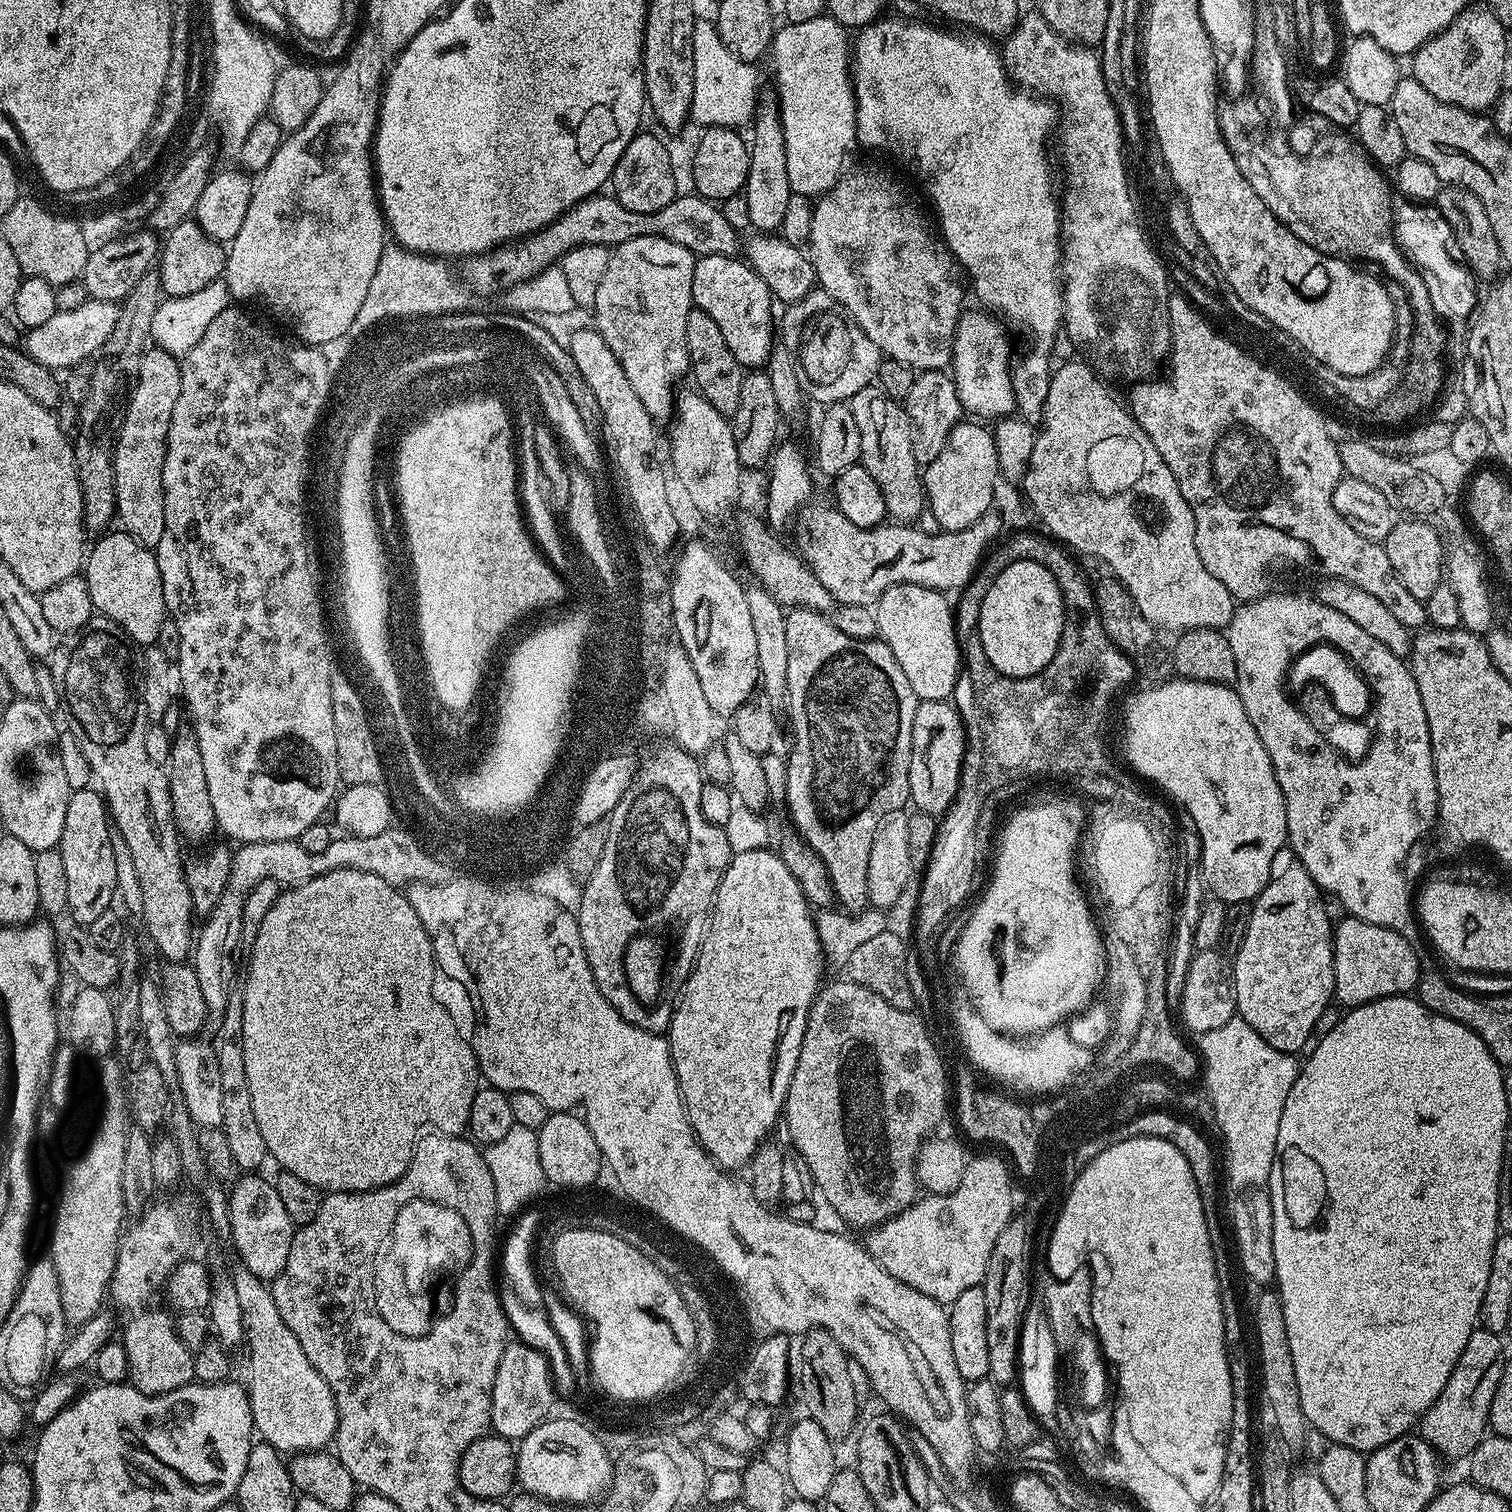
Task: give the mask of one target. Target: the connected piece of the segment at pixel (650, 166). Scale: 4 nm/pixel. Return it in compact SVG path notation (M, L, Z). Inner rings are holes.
M647 130L637 132L630 146L622 150L622 158L618 158L614 166L610 192L619 204L631 212L662 210L662 206L666 206L678 195L676 172L672 169L672 156L668 153L667 146Z

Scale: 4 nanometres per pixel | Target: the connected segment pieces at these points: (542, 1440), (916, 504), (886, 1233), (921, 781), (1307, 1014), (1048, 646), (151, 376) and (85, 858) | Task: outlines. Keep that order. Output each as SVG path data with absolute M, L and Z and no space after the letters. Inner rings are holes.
M549 1418L519 1441L516 1448L516 1484L525 1493L540 1496L556 1506L580 1506L586 1488L612 1485L613 1457L602 1450L595 1431L576 1420Z
M870 383L850 401L858 434L862 434L860 463L878 482L882 498L886 498L888 516L896 522L915 522L926 511L922 465L914 458L912 437L914 429L908 409L901 401L890 398L884 389Z
M976 1156L973 1160L971 1157L965 1163L962 1182L953 1192L945 1196L921 1195L916 1203L867 1233L866 1247L874 1262L878 1262L886 1274L898 1278L898 1282L906 1282L906 1286L945 1306L953 1304L958 1294L981 1287L990 1254L994 1254L994 1242L998 1242L998 1234L1014 1219L1012 1180L1008 1170L1010 1172L1009 1165L1004 1165L996 1156Z
M951 699L922 700L914 710L912 749L910 750L910 800L915 811L943 817L954 802L964 765L964 722Z
M1291 862L1284 869L1277 871L1272 879L1268 881L1256 897L1252 904L1250 914L1250 926L1246 926L1246 938L1242 938L1242 946L1234 953L1234 963L1232 964L1232 983L1236 989L1236 1011L1239 1019L1245 1020L1270 1046L1274 1046L1283 1052L1299 1053L1299 1048L1313 1039L1318 1017L1322 1015L1322 1010L1326 1010L1333 1003L1336 987L1334 986L1334 950L1332 949L1332 933L1334 931L1333 917L1328 917L1328 912L1324 909L1325 897L1322 895L1319 886L1310 878L1310 874L1298 862Z
M1033 560L1008 562L1008 565L1000 573L997 571L993 575L990 590L986 590L986 598L982 598L978 635L988 663L997 672L1007 676L1038 674L1050 663L1058 650L1064 629L1064 613L1064 599L1058 590L1058 582L1046 566Z
M155 346L149 347L142 358L142 366L138 370L136 385L132 387L132 395L128 397L128 409L120 432L116 436L116 446L112 449L112 465L114 466L114 486L116 487L116 516L119 527L133 536L144 548L153 550L162 542L162 530L166 530L166 506L164 505L164 487L162 486L162 466L166 458L170 418L174 414L174 402L178 402L178 390L182 390L182 374L180 360L166 354L166 350Z
M95 787L75 789L66 806L66 826L62 826L62 838L58 850L62 854L62 863L66 869L66 882L68 884L70 898L68 899L68 912L73 916L75 923L87 926L98 918L98 914L109 911L111 899L115 894L115 864L113 847L110 844L110 823L108 805L101 793Z

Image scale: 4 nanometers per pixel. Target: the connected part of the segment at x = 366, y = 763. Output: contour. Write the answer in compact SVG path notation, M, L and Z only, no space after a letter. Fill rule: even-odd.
M333 670L330 674L330 707L334 710L334 742L338 742L338 774L341 781L345 785L380 784L385 779L385 768L377 737L375 740L359 690L340 670Z

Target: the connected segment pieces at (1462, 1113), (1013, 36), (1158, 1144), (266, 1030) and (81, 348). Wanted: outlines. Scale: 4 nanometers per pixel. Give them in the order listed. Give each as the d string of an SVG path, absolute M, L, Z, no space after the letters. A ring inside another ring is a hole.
M1401 994L1401 995L1398 995L1398 996L1387 996L1387 997L1386 997L1386 998L1382 998L1382 999L1381 999L1381 1000L1372 1000L1372 1001L1371 1001L1371 1002L1369 1002L1369 1003L1368 1003L1368 1004L1359 1004L1359 1006L1358 1006L1358 1007L1357 1007L1357 1008L1348 1008L1348 1009L1347 1009L1347 1011L1345 1011L1345 1012L1344 1012L1344 1013L1343 1013L1343 1015L1341 1015L1341 1017L1340 1017L1340 1021L1339 1021L1339 1022L1338 1022L1338 1026L1334 1026L1334 1030L1330 1030L1330 1034L1326 1034L1326 1035L1325 1035L1325 1036L1321 1036L1321 1037L1319 1037L1319 1039L1317 1039L1317 1040L1316 1040L1316 1041L1315 1041L1315 1044L1316 1044L1316 1049L1314 1049L1314 1050L1313 1050L1313 1052L1312 1052L1312 1053L1310 1053L1310 1054L1309 1054L1309 1056L1308 1056L1308 1061L1306 1061L1306 1062L1305 1062L1305 1061L1303 1061L1303 1064L1302 1064L1302 1067L1301 1067L1301 1070L1300 1070L1300 1072L1299 1072L1299 1074L1297 1074L1297 1075L1296 1075L1296 1081L1295 1081L1295 1082L1294 1082L1294 1086L1290 1086L1290 1094L1289 1094L1289 1096L1288 1096L1288 1097L1286 1097L1286 1106L1285 1106L1285 1108L1283 1108L1283 1109L1282 1109L1282 1122L1278 1122L1278 1146L1277 1146L1277 1147L1276 1147L1276 1153L1275 1153L1275 1154L1274 1154L1274 1166L1273 1166L1273 1167L1272 1167L1272 1169L1271 1169L1271 1170L1270 1170L1270 1178L1269 1178L1269 1179L1268 1179L1268 1183L1267 1183L1267 1185L1266 1185L1266 1191L1267 1191L1267 1193L1268 1193L1268 1197L1269 1197L1269 1198L1270 1198L1270 1199L1271 1199L1271 1200L1272 1200L1272 1213L1273 1213L1273 1214L1274 1214L1274 1266L1275 1266L1275 1267L1276 1267L1276 1279L1275 1279L1275 1281L1274 1281L1274 1284L1275 1284L1275 1287L1276 1287L1276 1288L1277 1288L1277 1289L1278 1289L1278 1295L1279 1295L1279 1298L1280 1298L1280 1300L1281 1300L1281 1306L1282 1306L1282 1314L1283 1314L1283 1315L1284 1315L1284 1318L1285 1318L1285 1322L1286 1322L1286 1333L1287 1333L1287 1337L1288 1337L1288 1338L1289 1338L1289 1340L1290 1340L1290 1354L1291 1354L1291 1355L1292 1355L1292 1358L1293 1358L1293 1360L1294 1360L1294 1373L1295 1373L1295 1377L1296 1377L1296 1379L1297 1379L1297 1382L1298 1382L1298 1398L1300 1398L1300 1399L1301 1399L1301 1406L1302 1406L1302 1414L1303 1414L1303 1415L1304 1415L1304 1417L1305 1417L1305 1419L1306 1419L1306 1420L1307 1420L1307 1423L1308 1423L1308 1424L1309 1424L1309 1425L1311 1425L1311 1427L1312 1427L1312 1428L1313 1428L1313 1429L1316 1429L1316 1430L1318 1430L1318 1431L1321 1431L1321 1432L1322 1432L1322 1434L1323 1434L1323 1435L1325 1435L1325 1436L1326 1436L1326 1438L1328 1438L1328 1439L1329 1439L1329 1440L1330 1440L1330 1441L1331 1441L1331 1443L1333 1443L1333 1444L1341 1444L1341 1445L1342 1445L1342 1446L1346 1446L1346 1447L1347 1447L1347 1448L1353 1448L1353 1449L1354 1449L1354 1450L1358 1450L1358 1451L1359 1451L1359 1452L1362 1452L1362 1453L1365 1453L1365 1454L1367 1454L1367 1453L1369 1453L1369 1452L1372 1452L1372 1451L1374 1451L1374 1449L1375 1449L1375 1448L1380 1448L1380 1447L1382 1447L1382 1446L1383 1446L1383 1444L1389 1444L1389 1443L1390 1443L1390 1442L1394 1442L1394 1441L1395 1441L1395 1440L1397 1440L1397 1439L1398 1439L1398 1437L1399 1437L1399 1436L1406 1436L1406 1435L1409 1435L1409 1433L1411 1433L1411 1432L1412 1432L1412 1431L1413 1431L1413 1429L1415 1429L1415 1428L1416 1428L1416 1427L1417 1427L1417 1425L1419 1425L1419 1423L1420 1423L1420 1420L1421 1420L1421 1419L1422 1419L1422 1418L1423 1418L1423 1417L1424 1417L1424 1412L1425 1412L1425 1411L1426 1411L1426 1409L1428 1409L1428 1407L1429 1407L1429 1406L1430 1406L1430 1405L1431 1405L1431 1404L1433 1404L1433 1402L1434 1402L1434 1401L1435 1401L1435 1400L1436 1400L1436 1399L1437 1399L1437 1398L1438 1398L1438 1394L1442 1394L1442 1386L1446 1386L1446 1378L1450 1378L1450 1374L1451 1374L1451 1373L1452 1373L1452 1371L1453 1371L1453 1370L1454 1370L1454 1366L1458 1366L1458 1358L1462 1358L1462 1350L1466 1350L1466 1342L1470 1342L1470 1334L1471 1334L1471 1333L1472 1333L1472 1331L1474 1331L1474 1330L1475 1330L1475 1329L1476 1329L1476 1328L1477 1328L1477 1326L1478 1326L1478 1321L1479 1321L1479 1318L1480 1318L1480 1307L1481 1307L1481 1306L1482 1306L1482 1294L1486 1294L1486 1281L1487 1281L1487 1280L1488 1280L1488 1279L1490 1279L1490 1258L1491 1258L1491 1257L1492 1257L1492 1251L1493 1251L1493 1250L1494 1250L1494 1242L1495 1242L1495 1241L1496 1241L1496 1238L1497 1238L1497 1235L1498 1235L1498 1233L1499 1233L1499 1232L1500 1232L1500 1231L1501 1231L1501 1227L1500 1227L1500 1171L1501 1171L1501 1170L1502 1170L1502 1162L1503 1162L1503 1161L1504 1161L1504 1135L1505 1135L1505 1134L1506 1134L1506 1130L1507 1130L1507 1129L1508 1129L1508 1128L1509 1128L1509 1127L1510 1127L1510 1120L1508 1120L1508 1116L1510 1116L1510 1109L1508 1109L1508 1107L1507 1107L1507 1106L1506 1106L1506 1090L1505 1090L1505 1089L1504 1089L1504 1072L1503 1072L1503 1071L1502 1071L1502 1065L1501 1065L1501 1064L1499 1064L1499 1062L1497 1062L1497 1061L1496 1061L1496 1060L1495 1060L1495 1059L1494 1059L1494 1058L1493 1058L1493 1057L1492 1057L1492 1052L1491 1052L1491 1051L1490 1051L1490 1050L1489 1050L1489 1049L1488 1049L1488 1048L1487 1048L1487 1047L1486 1047L1486 1046L1485 1046L1485 1044L1484 1044L1484 1043L1483 1043L1483 1042L1482 1042L1482 1038L1481 1038L1481 1037L1480 1037L1480 1036L1479 1036L1479 1035L1478 1035L1478 1034L1474 1034L1474 1030L1470 1030L1470 1029L1469 1029L1469 1028L1468 1028L1468 1027L1467 1027L1467 1026L1466 1026L1466 1025L1465 1025L1465 1024L1459 1024L1459 1023L1458 1023L1458 1022L1454 1022L1454 1021L1453 1021L1453 1020L1451 1020L1451 1019L1450 1019L1450 1018L1446 1018L1446 1017L1445 1017L1445 1016L1443 1016L1443 1015L1442 1015L1442 1014L1438 1014L1438 1013L1437 1013L1437 1012L1432 1012L1432 1011L1431 1011L1431 1010L1429 1010L1429 1009L1428 1009L1428 1007L1426 1007L1426 1005L1425 1005L1425 1004L1421 1004L1421 1003L1420 1003L1420 1001L1419 1001L1419 999L1416 999L1416 998L1413 998L1413 997L1412 997L1412 996L1411 996L1411 995L1408 995L1408 994Z
M1025 11L1017 20L1015 28L1008 33L1002 44L1002 55L1004 58L1004 66L1008 70L1009 76L1019 87L1025 90L1035 90L1039 95L1045 98L1051 98L1058 105L1058 112L1062 119L1058 124L1058 137L1060 136L1060 152L1064 155L1064 162L1068 166L1068 189L1062 192L1062 219L1060 222L1060 234L1062 237L1062 287L1064 290L1064 323L1063 327L1068 328L1068 336L1076 344L1085 344L1092 352L1097 352L1104 360L1109 360L1112 364L1117 364L1122 371L1132 378L1148 378L1153 375L1152 372L1156 367L1161 367L1165 363L1160 356L1160 350L1164 348L1166 340L1146 340L1146 336L1150 336L1150 328L1156 326L1148 326L1146 316L1156 316L1154 306L1158 306L1158 302L1162 302L1162 298L1154 298L1154 296L1169 296L1170 286L1168 286L1168 272L1164 269L1164 264L1160 261L1161 257L1158 252L1148 252L1148 248L1144 248L1144 240L1140 240L1140 232L1136 232L1136 220L1132 220L1132 204L1128 204L1128 192L1124 192L1124 168L1120 168L1120 161L1125 157L1125 141L1121 132L1121 124L1119 114L1116 112L1115 104L1112 101L1111 94L1108 92L1107 83L1103 76L1103 66L1101 57L1097 55L1091 47L1081 46L1072 43L1059 36L1056 31L1046 22L1046 18L1040 15L1039 11Z
M1140 1136L1102 1150L1102 1154L1086 1165L1074 1182L1055 1226L1057 1233L1072 1232L1070 1242L1086 1250L1088 1268L1092 1274L1091 1327L1100 1341L1105 1361L1113 1373L1116 1371L1114 1384L1124 1384L1128 1412L1132 1412L1132 1429L1136 1431L1140 1444L1152 1452L1153 1458L1160 1460L1168 1472L1176 1472L1176 1476L1188 1484L1188 1492L1192 1492L1192 1496L1208 1496L1208 1492L1216 1488L1216 1480L1220 1480L1220 1456L1224 1456L1224 1444L1228 1443L1228 1431L1232 1429L1232 1379L1228 1369L1228 1350L1224 1347L1224 1311L1220 1301L1222 1280L1216 1274L1217 1253L1212 1252L1214 1242L1208 1233L1208 1221L1204 1217L1204 1203L1194 1182L1190 1162L1186 1162L1186 1158L1182 1158L1179 1150L1168 1140L1157 1136Z
M349 868L330 870L318 878L310 878L310 882L289 887L281 891L278 902L274 902L266 918L262 918L250 955L248 977L244 980L244 1005L240 1008L238 1043L246 1062L246 1082L250 1086L254 1119L258 1121L258 1130L262 1130L269 1157L273 1161L276 1159L283 1171L298 1174L302 1182L310 1182L310 1186L324 1194L369 1192L393 1184L407 1170L416 1141L425 1130L442 1136L458 1136L467 1129L470 1106L474 1106L474 1094L481 1087L482 1073L469 1037L460 1033L451 1014L436 998L438 969L436 955L432 953L432 939L401 889L390 882L382 882L378 874Z
M93 300L82 302L75 310L62 310L54 314L42 326L27 329L28 336L22 340L23 351L30 358L37 360L42 366L53 370L72 368L83 362L87 356L95 357L103 349L110 330L114 330L114 322L118 322L120 304L114 300Z

